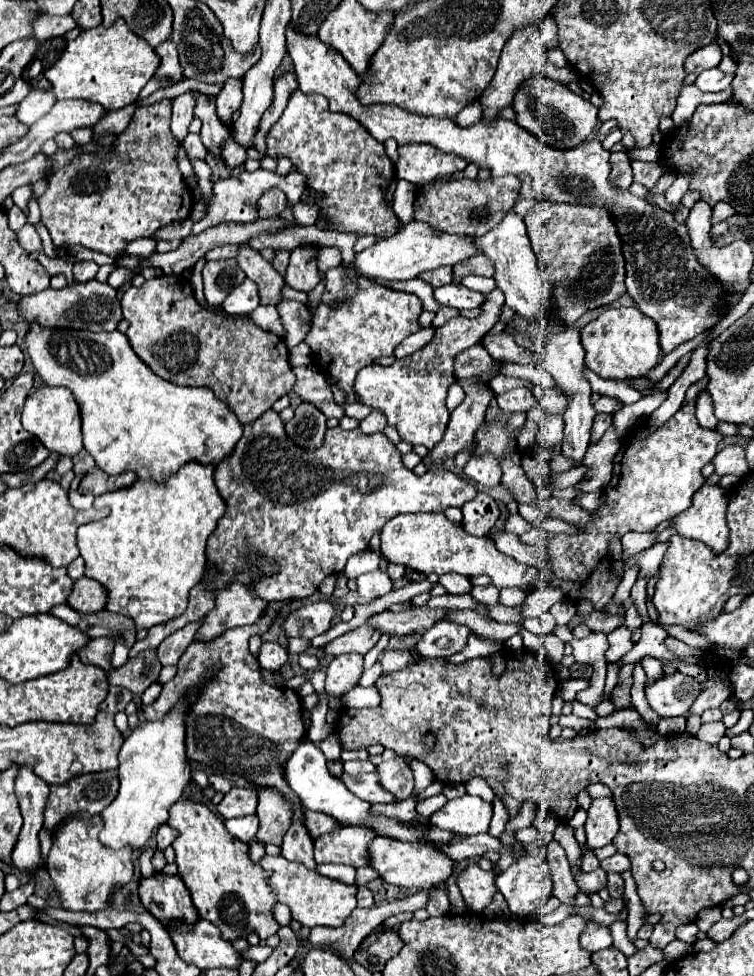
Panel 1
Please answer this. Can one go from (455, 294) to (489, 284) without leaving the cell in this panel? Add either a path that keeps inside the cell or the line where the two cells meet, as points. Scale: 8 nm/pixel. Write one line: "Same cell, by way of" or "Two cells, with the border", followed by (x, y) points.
Two cells, with the border (461, 284), (465, 285), (465, 287), (468, 287), (469, 289), (482, 293), (485, 297)

